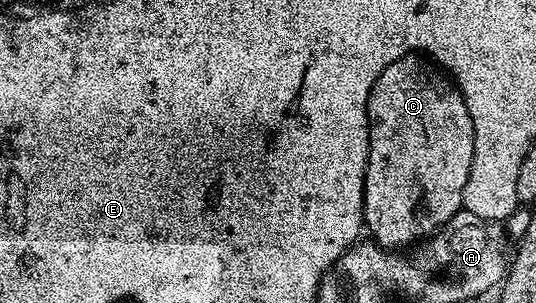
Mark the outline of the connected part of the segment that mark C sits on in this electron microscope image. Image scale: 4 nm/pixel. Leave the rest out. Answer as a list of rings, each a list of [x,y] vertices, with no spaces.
[[[419,52],[407,53],[402,59],[390,63],[390,67],[378,75],[368,100],[364,224],[367,232],[372,232],[371,240],[385,250],[396,251],[401,247],[415,246],[431,237],[460,212],[473,159],[474,127],[470,111],[466,111],[464,96],[455,84],[427,56]]]

